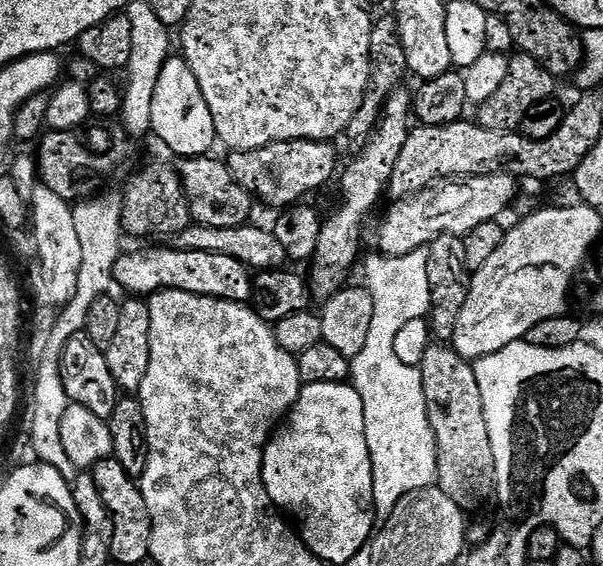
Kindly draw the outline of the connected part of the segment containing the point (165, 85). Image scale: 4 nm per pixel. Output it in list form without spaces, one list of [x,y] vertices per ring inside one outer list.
[[[171,56],[163,64],[163,72],[159,74],[159,84],[155,84],[155,101],[151,106],[152,133],[178,159],[200,158],[208,155],[209,150],[218,141],[215,124],[211,120],[211,108],[207,108],[207,100],[203,100],[203,92],[199,92],[199,80],[195,80],[195,72],[187,65],[184,57]]]

